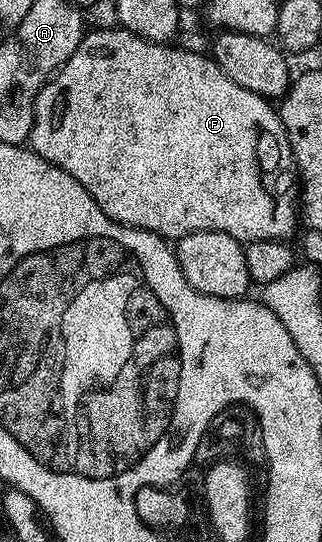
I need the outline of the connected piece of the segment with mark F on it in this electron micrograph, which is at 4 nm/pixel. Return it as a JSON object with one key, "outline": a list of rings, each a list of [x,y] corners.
{"outline":[[[117,25],[106,27],[103,31],[87,30],[76,51],[68,57],[53,78],[43,85],[35,97],[34,120],[28,143],[41,159],[48,160],[52,165],[76,177],[76,181],[80,181],[80,185],[88,189],[92,201],[100,205],[100,209],[113,223],[150,231],[167,241],[177,241],[197,231],[228,233],[228,237],[236,237],[243,245],[265,239],[286,241],[300,227],[300,180],[294,154],[277,110],[256,93],[236,85],[236,81],[222,72],[220,65],[216,65],[209,54],[197,55],[183,51],[177,45],[153,43],[144,37],[136,37],[131,31]]]}

